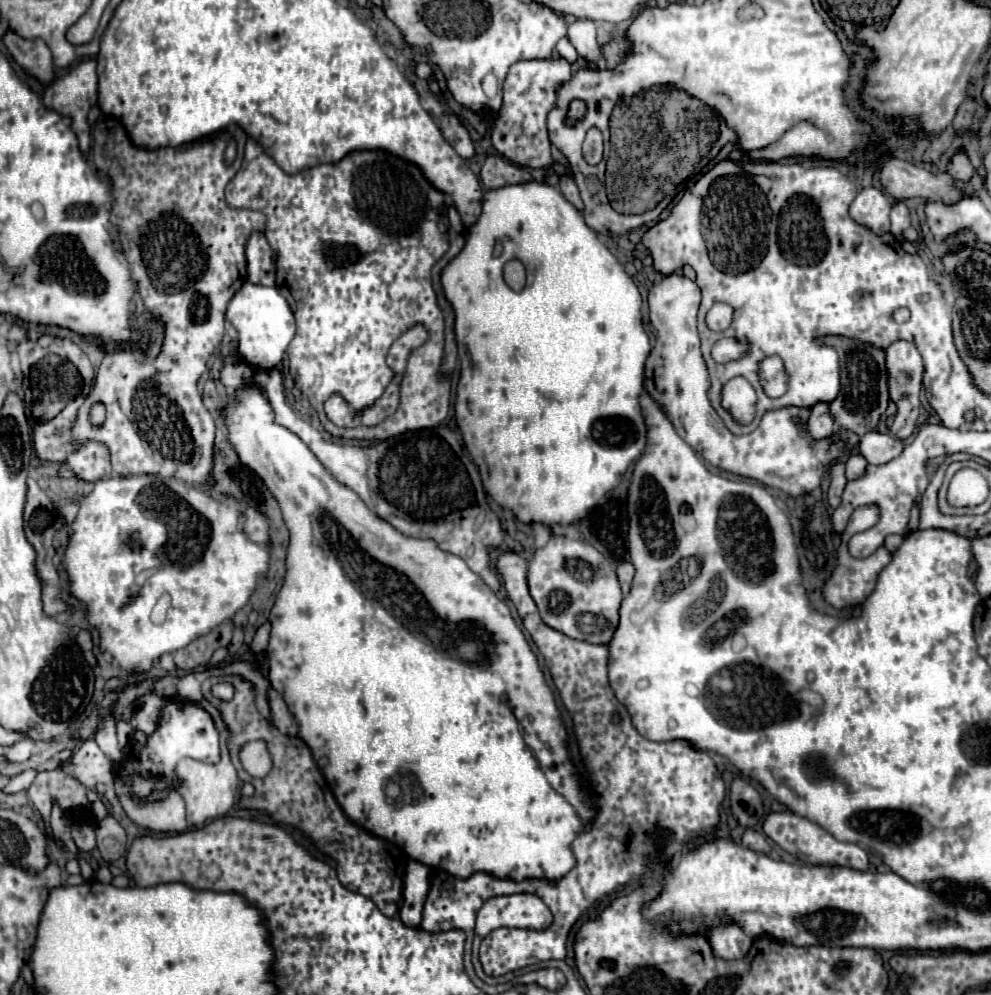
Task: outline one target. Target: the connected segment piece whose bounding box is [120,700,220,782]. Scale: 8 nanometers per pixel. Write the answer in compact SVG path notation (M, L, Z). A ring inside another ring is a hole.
M172 700L164 708L160 728L148 738L146 746L140 746L140 752L142 752L140 756L126 756L126 760L120 764L120 770L122 772L136 770L142 776L170 782L174 778L174 766L186 756L202 760L202 762L218 762L220 742L208 712L204 712L198 704L178 704L176 700Z

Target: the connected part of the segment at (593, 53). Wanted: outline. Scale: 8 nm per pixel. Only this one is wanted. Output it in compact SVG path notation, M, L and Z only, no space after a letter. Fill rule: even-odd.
M592 20L572 22L568 26L568 38L580 56L584 56L590 62L600 60L600 48L598 48L598 40L596 40L596 22L592 22Z

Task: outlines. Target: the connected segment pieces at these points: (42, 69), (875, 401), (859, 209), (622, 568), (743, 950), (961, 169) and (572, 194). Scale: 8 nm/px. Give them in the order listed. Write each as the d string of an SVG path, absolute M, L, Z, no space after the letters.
M6 30L2 38L4 46L12 54L12 58L30 74L40 78L42 82L50 82L54 76L52 56L48 48L34 48L34 40L26 40L18 36L14 30Z
M826 336L824 344L834 346L840 356L840 380L842 388L834 402L830 402L830 412L840 428L854 432L856 436L864 436L868 432L878 432L880 418L888 408L888 368L886 368L886 350L876 348L868 342L850 340L842 336Z
M864 188L850 204L850 216L856 224L882 236L890 232L890 208L890 198L884 192L876 188Z
M624 562L616 568L616 574L618 574L618 580L620 580L622 592L626 594L630 590L630 582L632 582L632 576L634 576L634 566L630 562Z
M728 924L712 930L710 946L722 960L740 960L748 954L752 940L736 924Z
M962 152L956 154L956 156L952 156L948 168L952 168L952 176L954 176L954 178L960 178L960 180L964 180L964 182L968 182L970 176L972 176L972 172L974 172L968 156L962 154Z
M562 174L558 186L560 186L560 192L564 194L564 198L566 198L570 204L574 204L578 210L584 208L582 198L580 198L580 192L578 192L578 186L576 186L576 182L574 182L574 178L572 178L570 174Z

